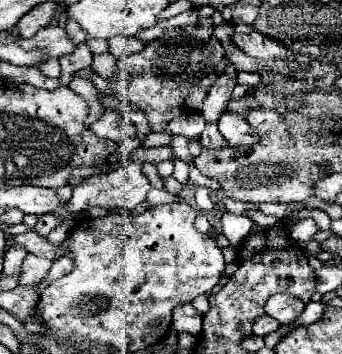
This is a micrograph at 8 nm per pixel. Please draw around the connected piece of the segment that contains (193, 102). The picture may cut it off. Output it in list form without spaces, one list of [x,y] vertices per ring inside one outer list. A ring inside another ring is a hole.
[[[198,18],[196,24],[166,30],[154,42],[148,42],[142,52],[124,56],[118,60],[118,72],[110,78],[112,90],[136,104],[148,118],[152,132],[162,132],[164,126],[188,110],[198,110],[206,98],[206,92],[218,78],[214,64],[224,58],[224,48],[214,38],[214,26],[210,18]]]

